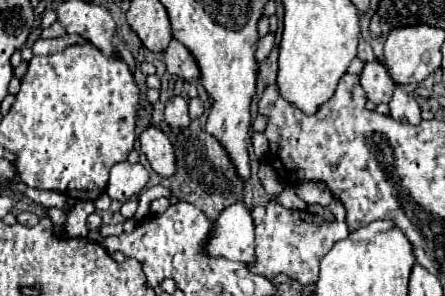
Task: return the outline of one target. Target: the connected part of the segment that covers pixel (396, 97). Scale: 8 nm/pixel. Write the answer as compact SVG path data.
M395 88L393 96L389 100L389 108L391 108L391 116L397 122L407 122L407 124L419 124L421 122L419 104L417 104L415 96L403 92L401 88Z

